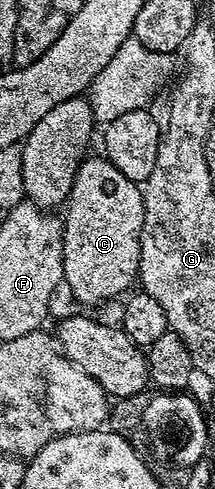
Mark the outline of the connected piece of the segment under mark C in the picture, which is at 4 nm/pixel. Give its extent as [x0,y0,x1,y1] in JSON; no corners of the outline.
[62,157,144,303]

